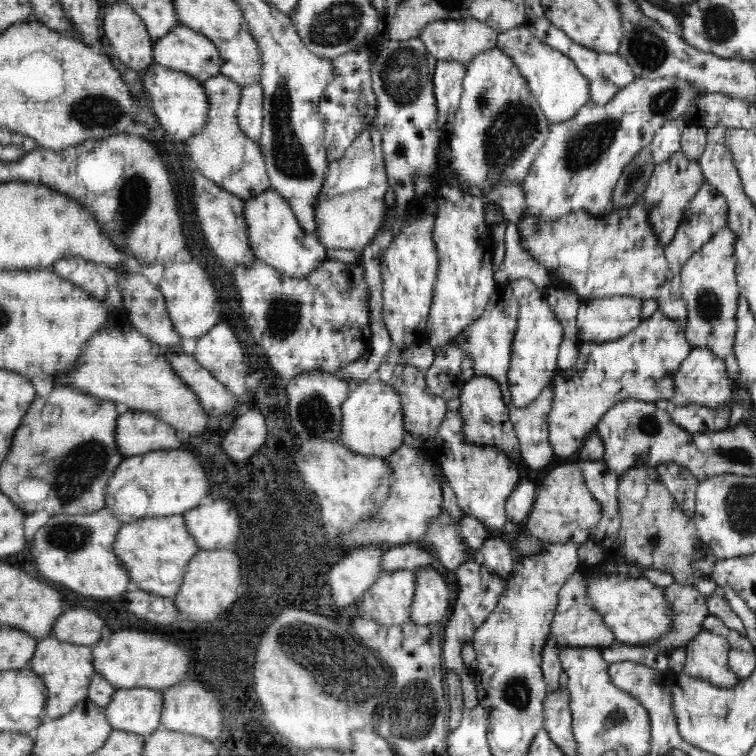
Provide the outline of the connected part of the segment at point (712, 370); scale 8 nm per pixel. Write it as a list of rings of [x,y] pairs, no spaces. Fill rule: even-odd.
[[[694,347],[690,354],[682,361],[674,380],[676,386],[673,388],[673,395],[663,402],[663,406],[673,409],[688,403],[694,403],[700,406],[712,407],[712,409],[719,409],[726,405],[730,407],[733,405],[733,388],[734,382],[730,380],[728,375],[725,359],[718,358],[710,349]]]

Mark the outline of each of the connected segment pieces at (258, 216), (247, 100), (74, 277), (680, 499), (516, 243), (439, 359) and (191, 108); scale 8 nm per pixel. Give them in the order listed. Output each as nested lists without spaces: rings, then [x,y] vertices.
[[[271,186],[244,201],[243,217],[247,224],[248,243],[254,258],[287,276],[306,278],[330,257],[330,251],[320,243],[316,233],[303,230],[288,201]]]
[[[259,80],[241,89],[236,116],[240,130],[254,142],[259,140],[263,129],[263,88]]]
[[[72,255],[58,260],[52,270],[66,281],[86,290],[94,298],[103,300],[106,297],[109,286],[96,268],[96,263]]]
[[[676,463],[659,464],[655,466],[658,476],[674,495],[676,505],[684,509],[684,513],[693,514],[695,509],[695,490],[699,480],[690,469]]]
[[[507,223],[504,238],[506,256],[502,266],[495,272],[495,281],[510,283],[519,279],[528,279],[539,289],[545,290],[549,284],[549,274],[523,249],[518,234],[516,223]]]
[[[453,341],[435,350],[434,362],[426,368],[427,388],[435,396],[450,400],[458,398],[462,386],[474,377],[469,354],[462,345],[453,346]]]
[[[156,64],[150,65],[143,73],[142,84],[152,100],[152,112],[167,134],[176,142],[184,142],[198,134],[208,118],[209,104],[203,83],[189,74]]]

